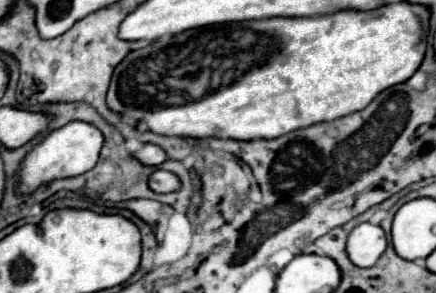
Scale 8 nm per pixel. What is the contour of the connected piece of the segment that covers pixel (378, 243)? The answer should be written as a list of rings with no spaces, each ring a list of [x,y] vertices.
[[[373,223],[357,225],[347,239],[347,255],[357,267],[373,267],[387,247],[385,231]]]

